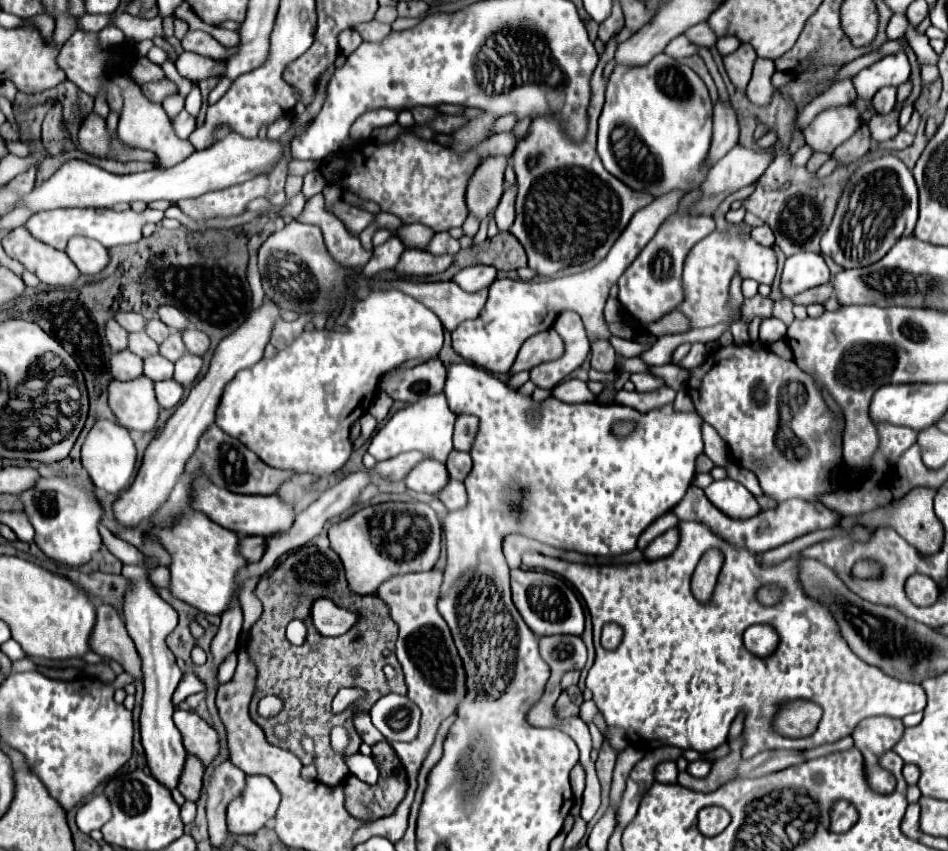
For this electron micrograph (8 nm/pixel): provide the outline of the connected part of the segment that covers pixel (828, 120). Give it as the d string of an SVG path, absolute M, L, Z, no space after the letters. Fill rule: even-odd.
M853 104L847 106L831 106L819 112L809 126L803 128L805 144L811 146L813 152L833 154L833 150L847 142L857 128L861 126L859 110Z

